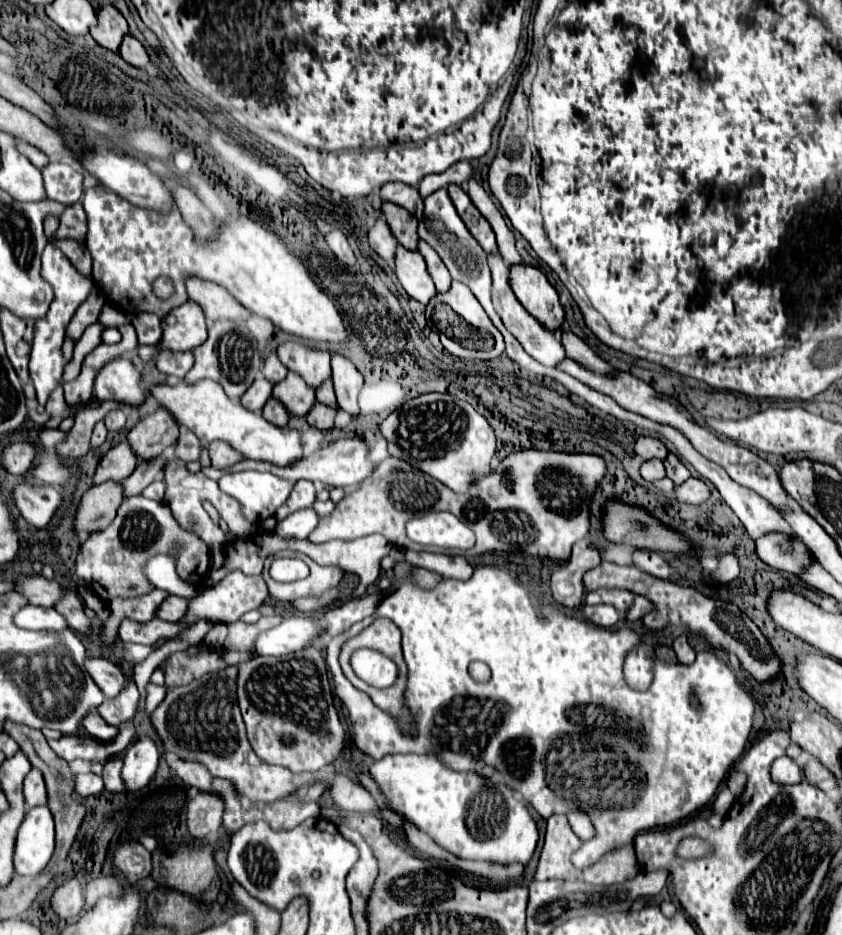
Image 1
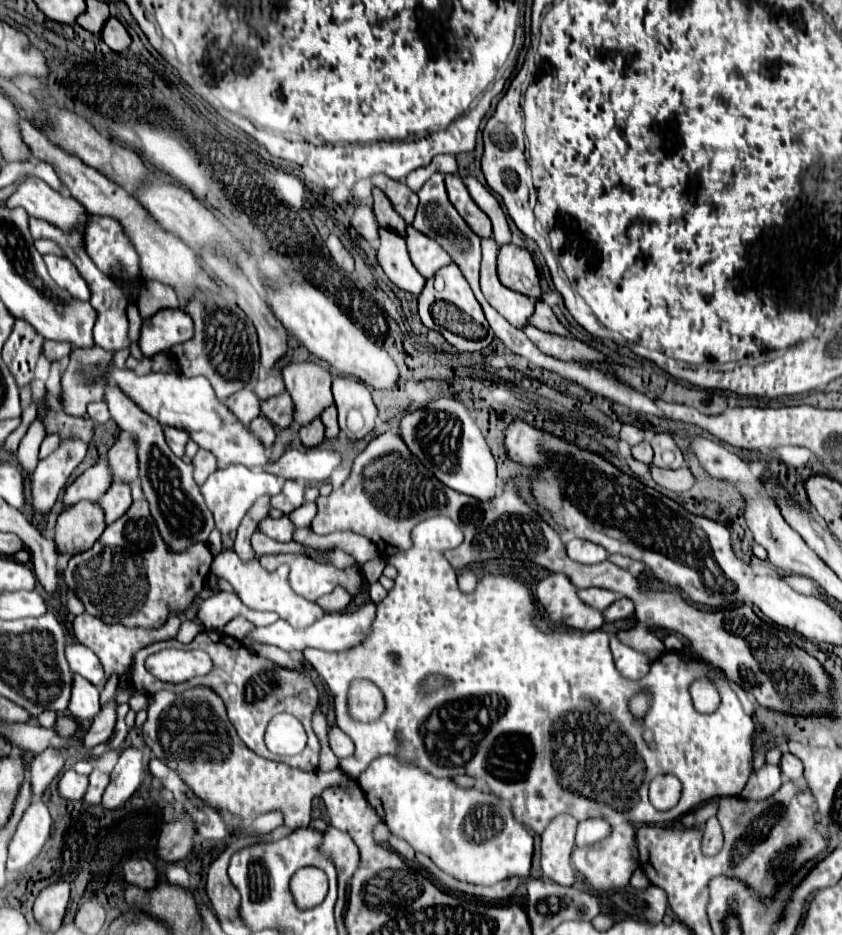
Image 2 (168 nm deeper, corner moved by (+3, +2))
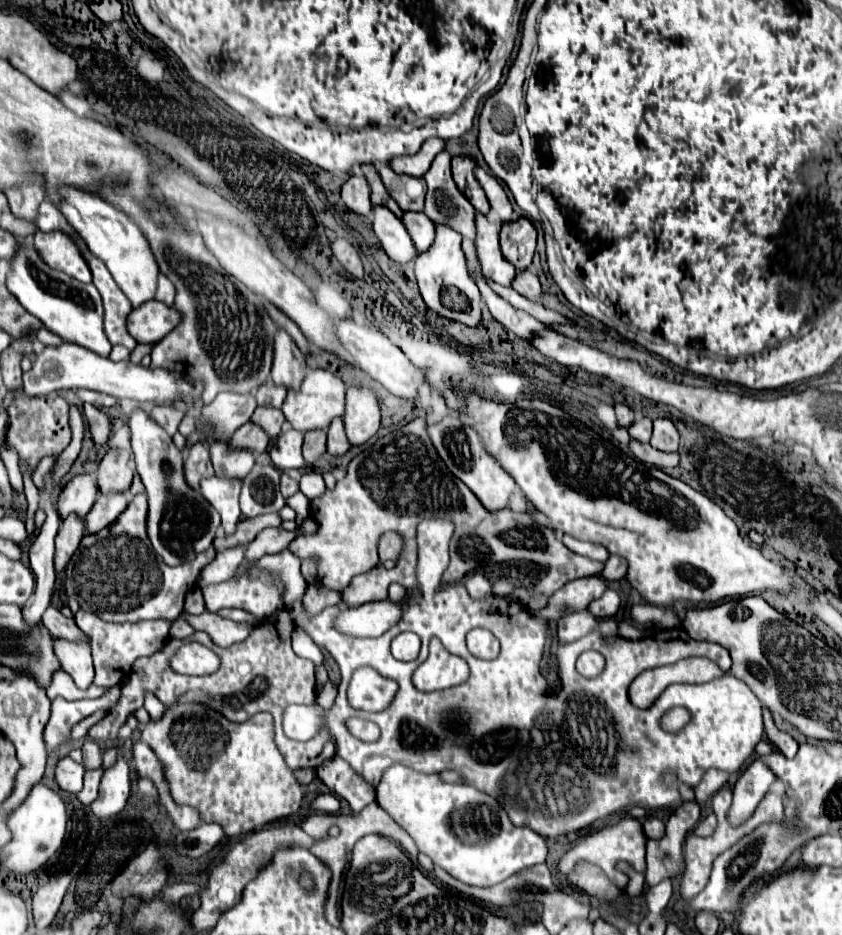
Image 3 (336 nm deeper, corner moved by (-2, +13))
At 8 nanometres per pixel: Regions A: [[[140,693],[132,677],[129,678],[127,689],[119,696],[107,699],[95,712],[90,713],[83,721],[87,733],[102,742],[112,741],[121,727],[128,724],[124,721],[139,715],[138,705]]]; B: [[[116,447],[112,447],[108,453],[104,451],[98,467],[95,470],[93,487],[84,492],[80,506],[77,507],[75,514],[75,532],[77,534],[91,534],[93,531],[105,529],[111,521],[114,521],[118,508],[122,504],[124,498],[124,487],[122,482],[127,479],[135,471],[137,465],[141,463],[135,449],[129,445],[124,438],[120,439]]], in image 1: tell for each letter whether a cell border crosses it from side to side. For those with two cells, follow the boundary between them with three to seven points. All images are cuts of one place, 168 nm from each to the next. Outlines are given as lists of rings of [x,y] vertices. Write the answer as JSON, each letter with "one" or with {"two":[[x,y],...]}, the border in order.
{"A":{"two":[[96,710],[109,724],[120,727]]},"B":{"two":[[121,482],[108,479],[93,485]]}}

